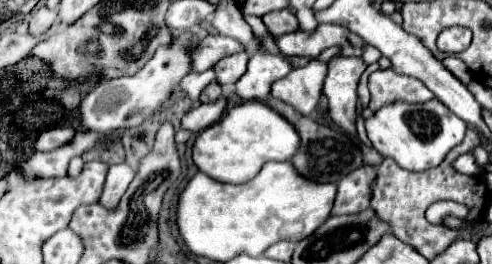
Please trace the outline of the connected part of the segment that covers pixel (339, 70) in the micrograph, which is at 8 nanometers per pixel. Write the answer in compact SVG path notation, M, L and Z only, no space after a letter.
M334 56L328 62L328 76L324 80L324 96L328 98L328 108L332 120L350 136L356 138L356 88L366 62L362 58Z

